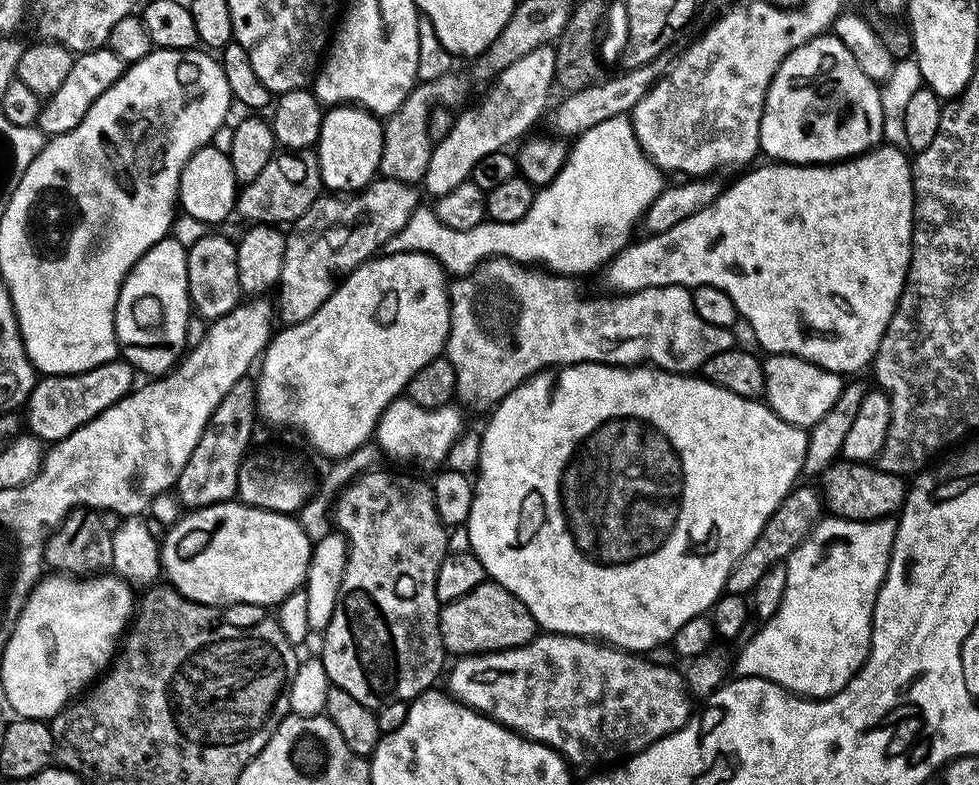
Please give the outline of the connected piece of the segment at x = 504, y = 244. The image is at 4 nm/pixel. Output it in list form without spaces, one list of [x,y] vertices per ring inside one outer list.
[[[628,116],[606,118],[606,122],[598,122],[598,126],[590,126],[590,130],[575,137],[562,170],[537,191],[530,210],[526,210],[526,218],[518,218],[518,222],[509,224],[487,221],[487,255],[504,256],[525,266],[537,264],[549,272],[573,278],[581,278],[587,272],[599,273],[605,264],[628,247],[633,239],[632,231],[643,221],[650,202],[654,202],[654,198],[664,191],[664,180],[665,173],[640,149],[631,119]]]

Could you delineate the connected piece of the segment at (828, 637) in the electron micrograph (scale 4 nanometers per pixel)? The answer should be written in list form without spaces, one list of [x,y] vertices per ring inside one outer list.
[[[828,514],[821,518],[812,527],[812,533],[788,555],[786,567],[786,594],[782,594],[782,602],[778,610],[770,619],[763,621],[759,625],[760,629],[752,636],[752,641],[745,646],[734,660],[734,672],[737,677],[757,676],[763,680],[774,682],[782,686],[786,691],[793,693],[801,698],[827,698],[842,689],[856,676],[857,672],[863,668],[868,651],[872,645],[872,615],[874,614],[874,602],[878,598],[878,590],[884,584],[884,579],[888,573],[888,563],[892,557],[892,547],[896,537],[896,520],[885,518],[882,520],[847,520]]]

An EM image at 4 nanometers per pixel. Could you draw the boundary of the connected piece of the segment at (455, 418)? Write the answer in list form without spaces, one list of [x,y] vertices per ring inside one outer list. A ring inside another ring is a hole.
[[[397,398],[390,406],[386,406],[376,424],[375,443],[383,455],[385,452],[404,464],[417,464],[420,468],[432,468],[435,464],[443,465],[447,461],[448,451],[452,449],[454,442],[460,439],[465,427],[459,411],[461,412],[461,409],[456,406],[423,408],[406,398]]]

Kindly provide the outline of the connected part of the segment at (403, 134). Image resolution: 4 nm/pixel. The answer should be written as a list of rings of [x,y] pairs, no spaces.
[[[436,76],[433,80],[417,83],[406,102],[394,110],[394,114],[383,121],[384,149],[380,159],[379,175],[389,180],[401,180],[413,186],[419,185],[426,174],[430,162],[432,140],[428,137],[428,115],[434,106],[455,109],[455,104],[463,105],[468,96],[469,81],[460,76]]]

